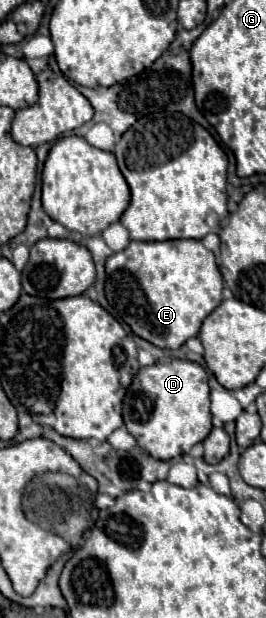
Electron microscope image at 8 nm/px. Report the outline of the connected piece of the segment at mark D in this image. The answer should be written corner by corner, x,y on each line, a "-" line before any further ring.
170,360
144,366
134,376
122,402
126,430
156,460
170,460
188,454
212,430
210,388
204,368
190,360

